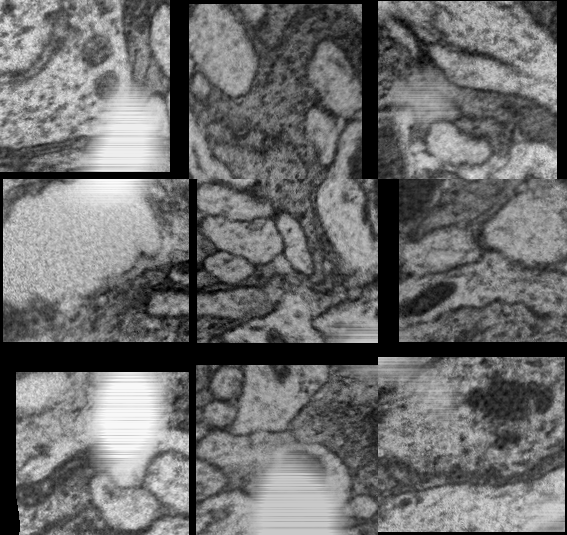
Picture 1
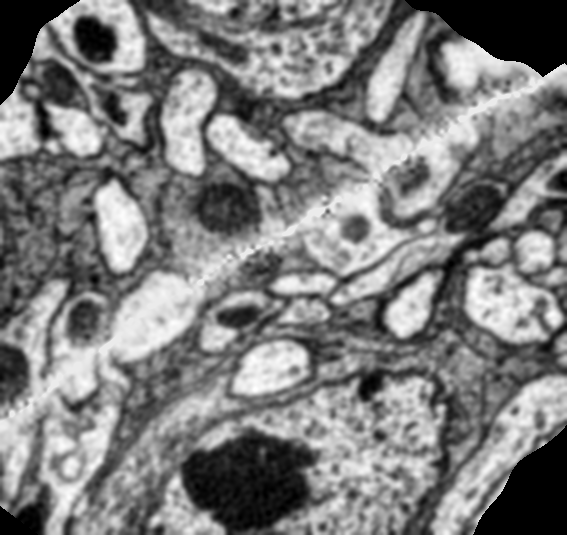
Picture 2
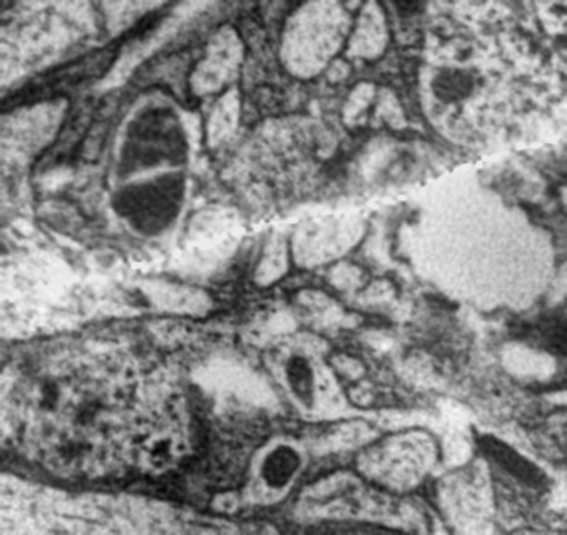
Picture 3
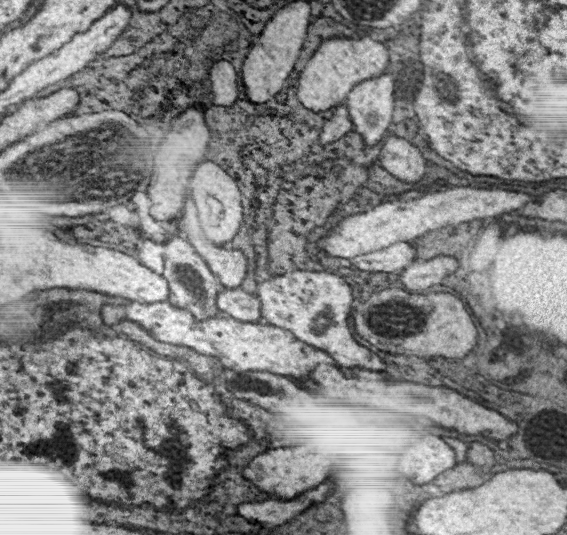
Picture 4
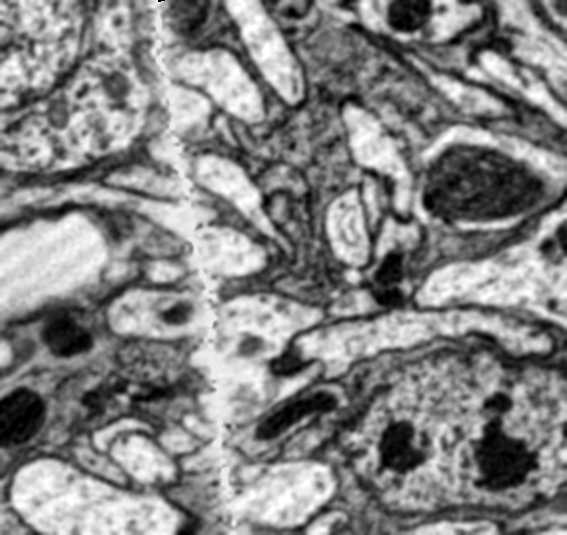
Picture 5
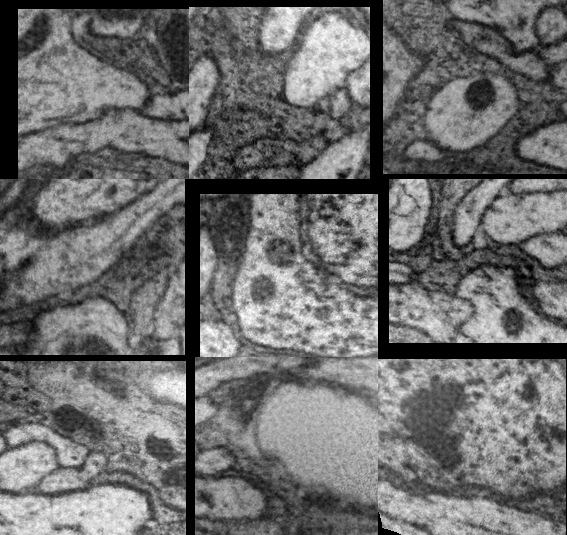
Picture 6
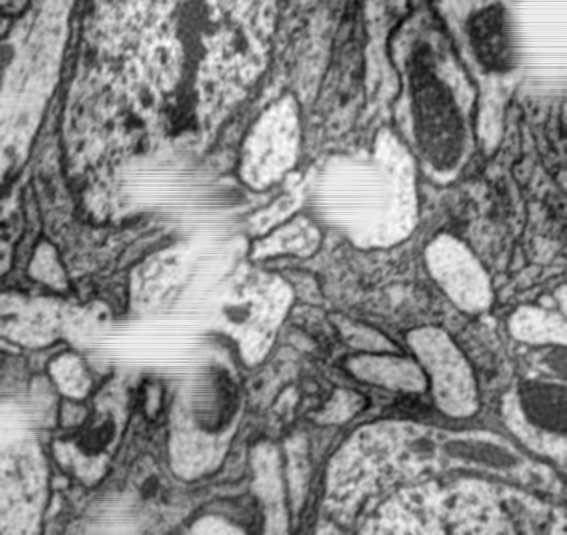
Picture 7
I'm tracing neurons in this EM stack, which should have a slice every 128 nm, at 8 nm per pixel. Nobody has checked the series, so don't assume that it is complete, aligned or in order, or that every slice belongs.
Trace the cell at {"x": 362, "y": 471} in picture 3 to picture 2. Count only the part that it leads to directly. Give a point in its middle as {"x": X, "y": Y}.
{"x": 536, "y": 251}

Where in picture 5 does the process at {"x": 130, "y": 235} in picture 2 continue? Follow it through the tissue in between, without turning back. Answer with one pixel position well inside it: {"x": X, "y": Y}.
{"x": 265, "y": 46}

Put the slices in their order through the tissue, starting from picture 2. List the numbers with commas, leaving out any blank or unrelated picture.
2, 7, 4, 5, 6, 1, 3

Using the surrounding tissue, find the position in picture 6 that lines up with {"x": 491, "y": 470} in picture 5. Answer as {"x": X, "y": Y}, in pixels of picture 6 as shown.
{"x": 444, "y": 453}

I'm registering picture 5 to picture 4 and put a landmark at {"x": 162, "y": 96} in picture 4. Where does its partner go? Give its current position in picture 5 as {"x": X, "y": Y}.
{"x": 398, "y": 114}

